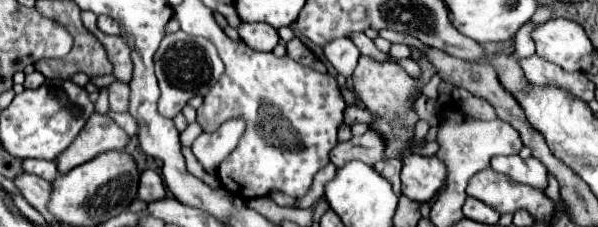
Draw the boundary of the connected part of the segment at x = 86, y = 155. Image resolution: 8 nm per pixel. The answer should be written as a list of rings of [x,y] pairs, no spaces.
[[[93,113],[87,125],[81,129],[79,137],[73,141],[73,145],[63,155],[59,155],[59,173],[63,175],[105,151],[121,151],[127,147],[127,143],[129,135],[117,123],[113,123],[107,115]]]

